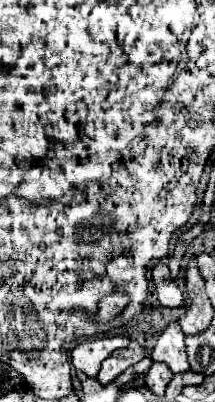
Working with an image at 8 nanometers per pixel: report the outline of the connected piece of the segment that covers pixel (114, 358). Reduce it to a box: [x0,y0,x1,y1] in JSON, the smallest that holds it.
[98,342,146,386]

